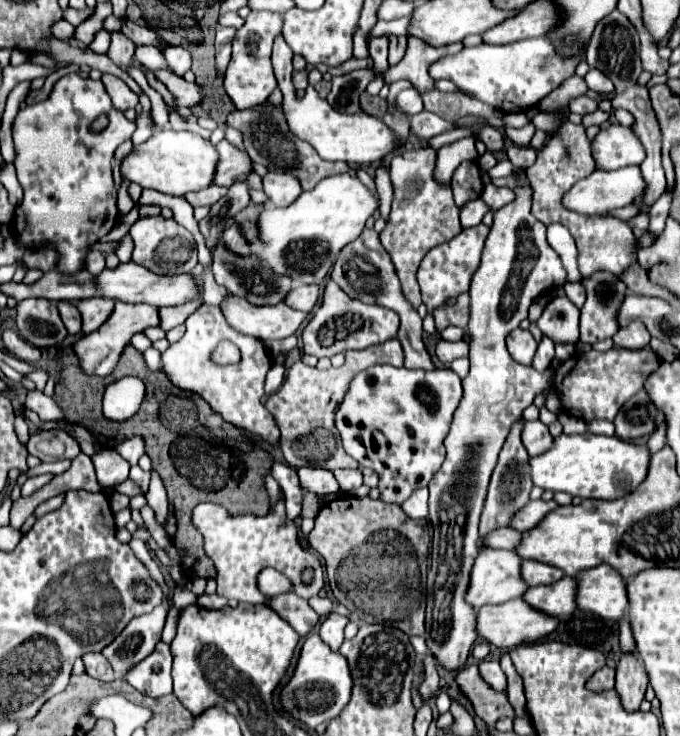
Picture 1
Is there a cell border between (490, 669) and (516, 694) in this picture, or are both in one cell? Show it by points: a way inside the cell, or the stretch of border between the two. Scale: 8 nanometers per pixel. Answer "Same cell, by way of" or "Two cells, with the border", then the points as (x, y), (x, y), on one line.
Two cells, with the border (498, 657), (500, 661), (500, 666), (502, 667), (503, 673), (506, 675), (507, 678), (507, 688), (505, 690)

